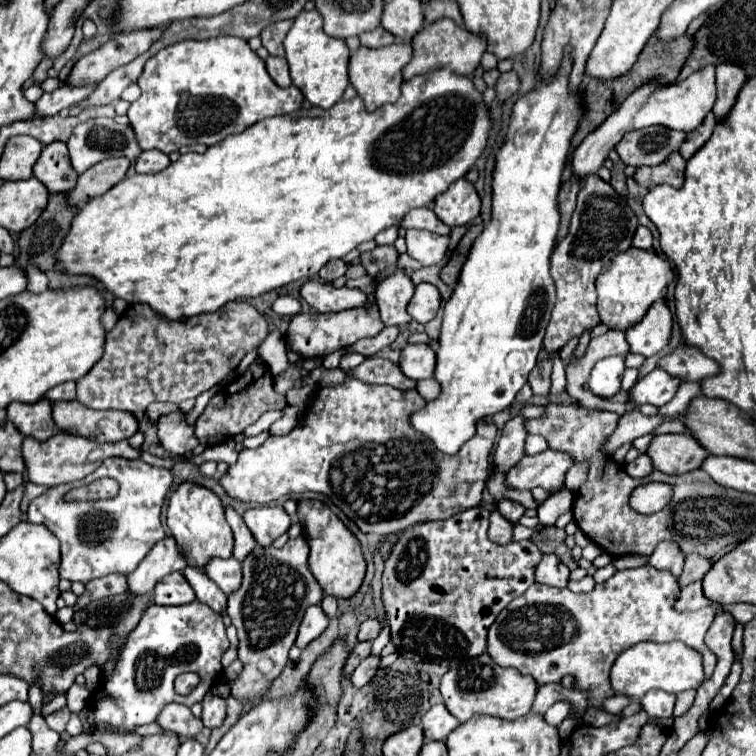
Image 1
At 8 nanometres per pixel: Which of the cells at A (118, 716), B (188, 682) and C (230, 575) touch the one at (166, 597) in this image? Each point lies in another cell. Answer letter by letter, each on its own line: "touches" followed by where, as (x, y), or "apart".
A: touches (172, 604)
B: apart
C: apart

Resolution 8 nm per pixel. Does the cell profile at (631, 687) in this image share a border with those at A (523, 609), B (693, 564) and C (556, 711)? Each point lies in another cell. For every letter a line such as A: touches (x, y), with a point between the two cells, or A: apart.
A: touches (657, 642)
B: apart
C: apart

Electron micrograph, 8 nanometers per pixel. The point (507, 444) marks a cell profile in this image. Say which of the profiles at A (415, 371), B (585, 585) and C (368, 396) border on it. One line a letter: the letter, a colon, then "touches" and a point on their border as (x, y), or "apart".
A: apart
B: apart
C: touches (491, 455)

